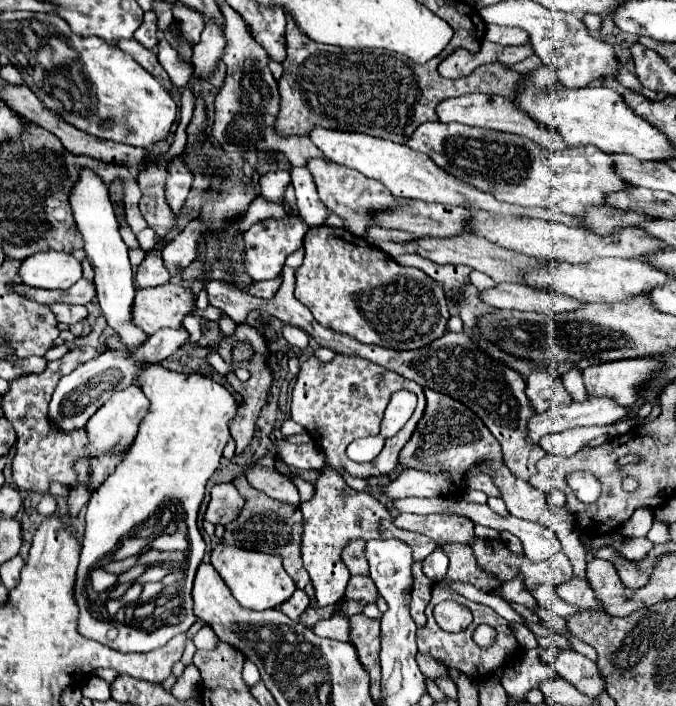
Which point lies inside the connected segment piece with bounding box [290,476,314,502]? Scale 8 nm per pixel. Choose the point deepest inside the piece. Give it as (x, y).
(306, 489)

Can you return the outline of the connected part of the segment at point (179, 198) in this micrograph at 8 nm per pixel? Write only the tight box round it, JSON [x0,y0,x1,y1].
[166,160,192,214]

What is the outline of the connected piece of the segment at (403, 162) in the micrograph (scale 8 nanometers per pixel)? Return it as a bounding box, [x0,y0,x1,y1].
[310,128,580,226]

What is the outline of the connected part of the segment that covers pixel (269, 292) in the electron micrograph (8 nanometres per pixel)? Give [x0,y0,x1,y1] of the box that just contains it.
[242,274,282,298]

